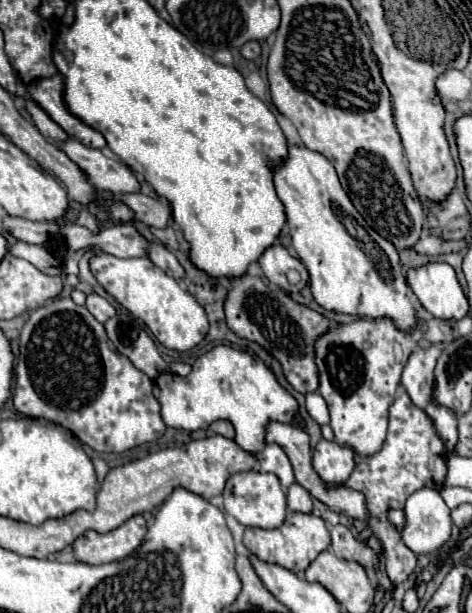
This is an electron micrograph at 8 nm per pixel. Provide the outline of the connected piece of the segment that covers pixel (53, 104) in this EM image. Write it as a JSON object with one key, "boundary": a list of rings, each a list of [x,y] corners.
{"boundary":[[[54,75],[52,79],[36,79],[36,83],[28,85],[28,95],[30,99],[42,107],[52,121],[56,121],[70,137],[76,137],[80,143],[84,143],[86,147],[96,147],[102,149],[106,145],[102,133],[98,133],[96,129],[88,127],[86,123],[82,123],[78,117],[74,117],[62,99],[62,77]]]}

